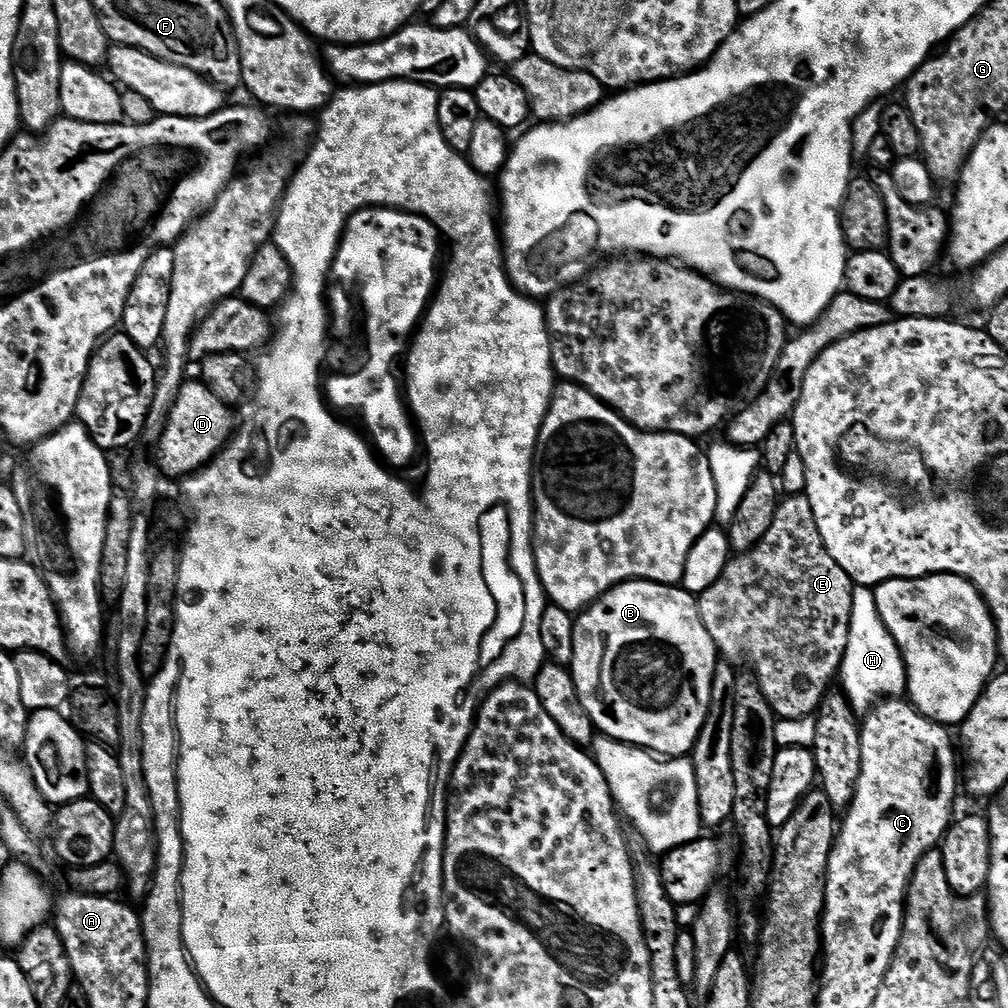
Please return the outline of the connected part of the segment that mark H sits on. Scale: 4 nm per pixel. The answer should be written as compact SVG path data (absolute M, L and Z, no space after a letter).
M860 594L852 597L852 613L850 614L850 626L848 627L848 645L844 651L844 659L840 661L840 670L838 673L838 684L842 689L843 695L849 704L852 705L852 711L856 714L864 714L869 711L881 698L896 698L901 695L908 687L908 669L904 666L904 656L900 648L894 642L890 630L882 622L880 613L868 600Z

